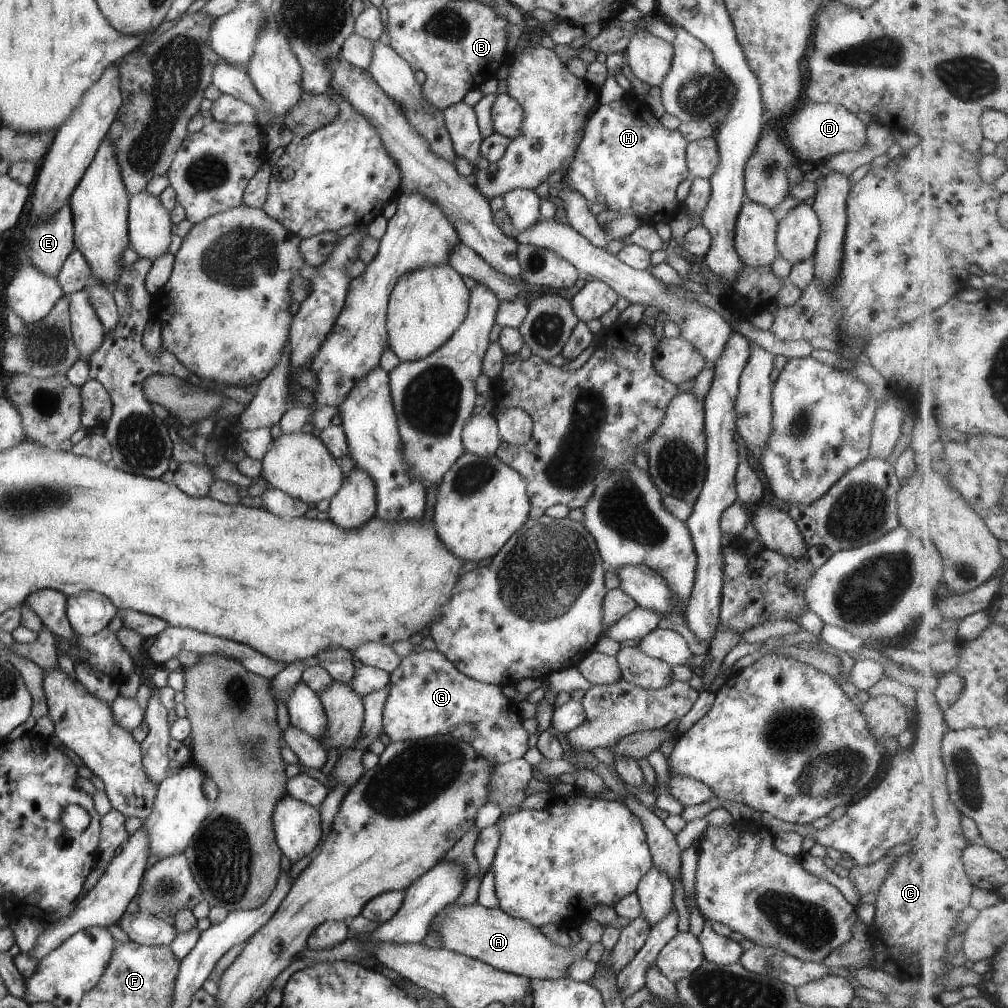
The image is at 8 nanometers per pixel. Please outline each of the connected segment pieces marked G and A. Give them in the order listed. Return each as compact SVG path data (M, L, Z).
M437 650L412 652L401 657L397 668L390 673L390 689L382 708L382 732L390 741L414 741L433 735L451 735L464 740L478 755L498 765L525 754L528 746L528 732L521 724L517 704L501 693L501 687L482 683L461 674Z
M477 902L462 906L446 904L432 916L429 930L435 930L444 949L484 962L506 973L539 980L565 976L569 964L582 960L590 947L587 941L574 937L569 947L557 946L526 920L506 915L499 907L488 909Z

